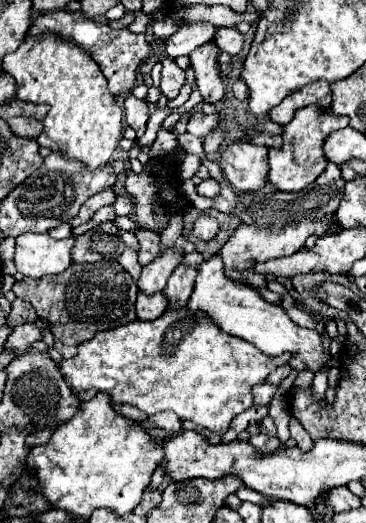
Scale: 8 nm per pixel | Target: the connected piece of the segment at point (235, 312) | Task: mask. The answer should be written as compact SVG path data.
M212 256L210 260L200 264L192 296L188 298L188 312L192 312L192 314L202 312L202 314L210 316L210 320L212 320L212 324L216 324L216 328L258 346L268 356L280 356L284 352L292 354L289 364L298 372L304 368L310 368L316 372L320 366L332 364L332 360L324 354L320 334L316 330L302 328L296 322L292 322L290 316L284 312L284 308L280 304L264 300L264 296L260 294L258 288L230 280L224 274L220 256Z

